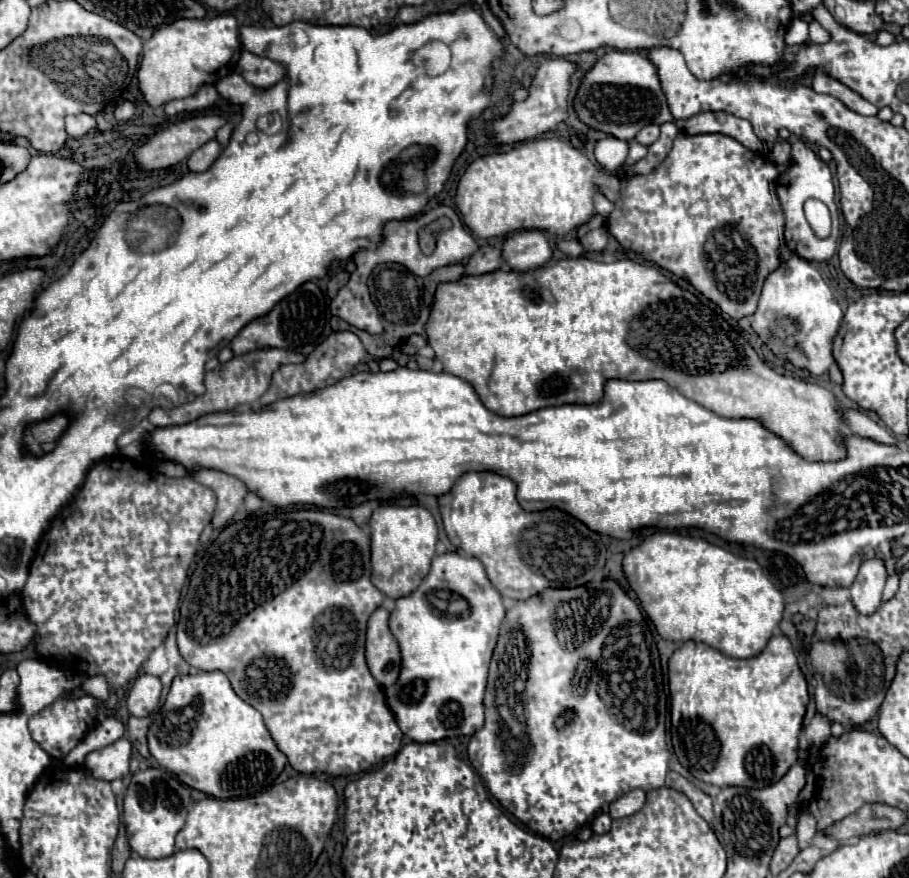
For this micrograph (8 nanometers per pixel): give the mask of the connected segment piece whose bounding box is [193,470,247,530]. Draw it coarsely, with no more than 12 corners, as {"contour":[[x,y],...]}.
{"contour":[[217,470],[193,476],[217,496],[213,528],[223,528],[241,508],[247,488]]}

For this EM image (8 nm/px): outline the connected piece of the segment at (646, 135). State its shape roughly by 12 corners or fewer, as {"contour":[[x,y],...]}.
{"contour":[[659,126],[645,128],[635,136],[643,146],[653,144],[659,138]]}

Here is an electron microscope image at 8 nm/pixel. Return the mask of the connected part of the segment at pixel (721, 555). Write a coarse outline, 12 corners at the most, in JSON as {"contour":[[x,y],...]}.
{"contour":[[655,532],[623,572],[659,636],[765,648],[783,596],[755,560]]}

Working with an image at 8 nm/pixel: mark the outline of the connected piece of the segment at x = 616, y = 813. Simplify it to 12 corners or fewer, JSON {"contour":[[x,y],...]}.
{"contour":[[631,790],[609,806],[611,818],[639,812],[647,802],[645,790]]}

